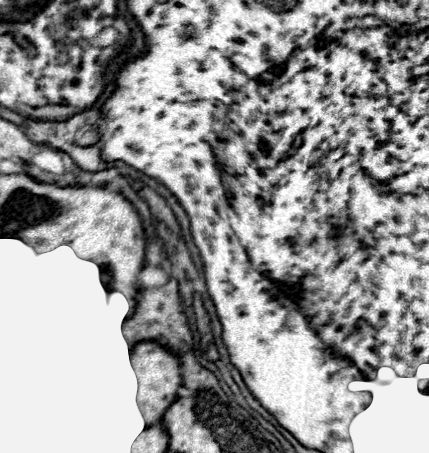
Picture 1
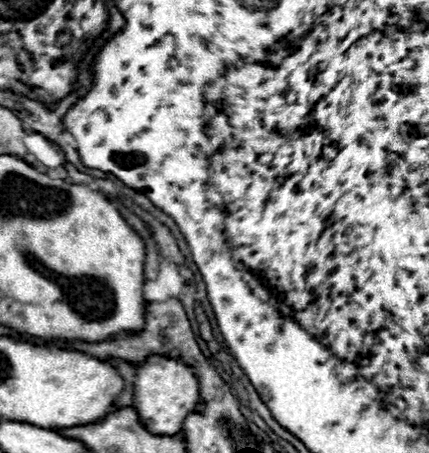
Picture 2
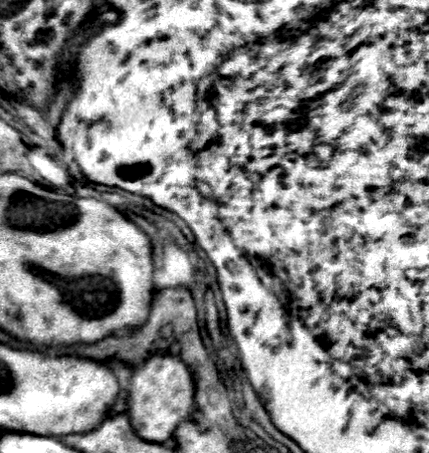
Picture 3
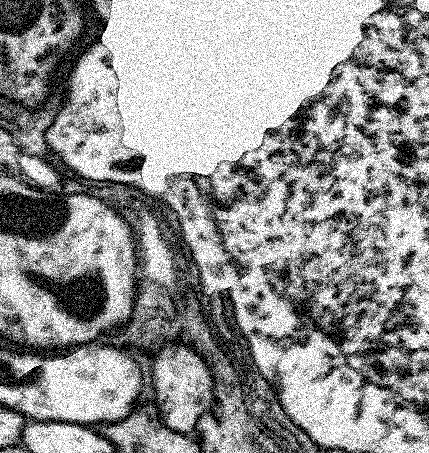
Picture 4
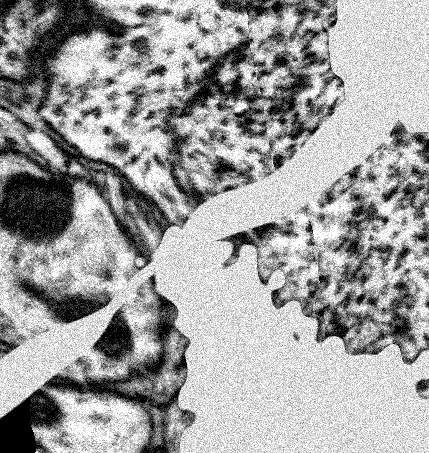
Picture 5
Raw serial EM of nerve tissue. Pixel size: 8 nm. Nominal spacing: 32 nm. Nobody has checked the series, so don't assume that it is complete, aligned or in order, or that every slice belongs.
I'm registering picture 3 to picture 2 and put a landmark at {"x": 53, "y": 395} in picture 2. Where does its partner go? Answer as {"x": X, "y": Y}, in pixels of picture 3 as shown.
{"x": 51, "y": 404}

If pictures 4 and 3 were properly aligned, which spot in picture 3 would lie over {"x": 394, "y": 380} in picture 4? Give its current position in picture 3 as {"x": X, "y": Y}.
{"x": 379, "y": 390}

